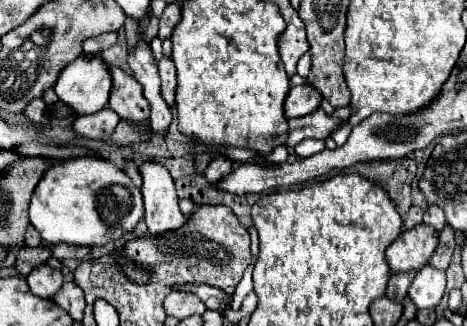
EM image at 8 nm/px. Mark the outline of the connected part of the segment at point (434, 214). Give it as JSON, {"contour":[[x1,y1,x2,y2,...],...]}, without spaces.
{"contour":[[429,207,427,213,423,215,423,223,433,227,437,233,441,233,445,229,445,225,447,225,445,215,443,215,443,211,439,211,439,207]]}

